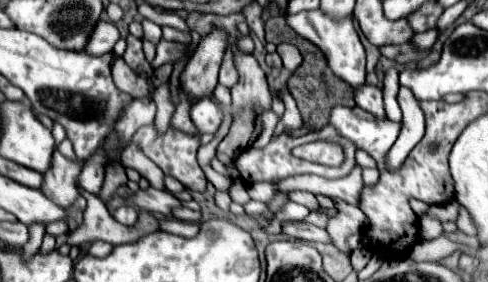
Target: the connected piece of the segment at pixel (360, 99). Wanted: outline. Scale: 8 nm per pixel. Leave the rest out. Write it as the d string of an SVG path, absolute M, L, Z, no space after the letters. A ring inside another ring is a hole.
M363 84L359 88L355 88L355 102L357 106L361 106L363 110L371 112L375 118L387 118L385 116L385 108L383 108L383 92L375 86Z

